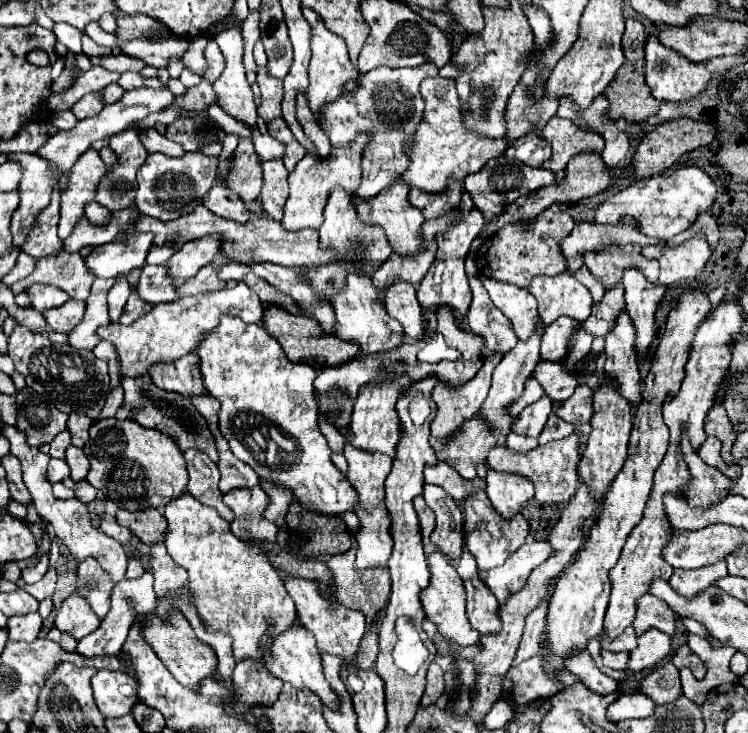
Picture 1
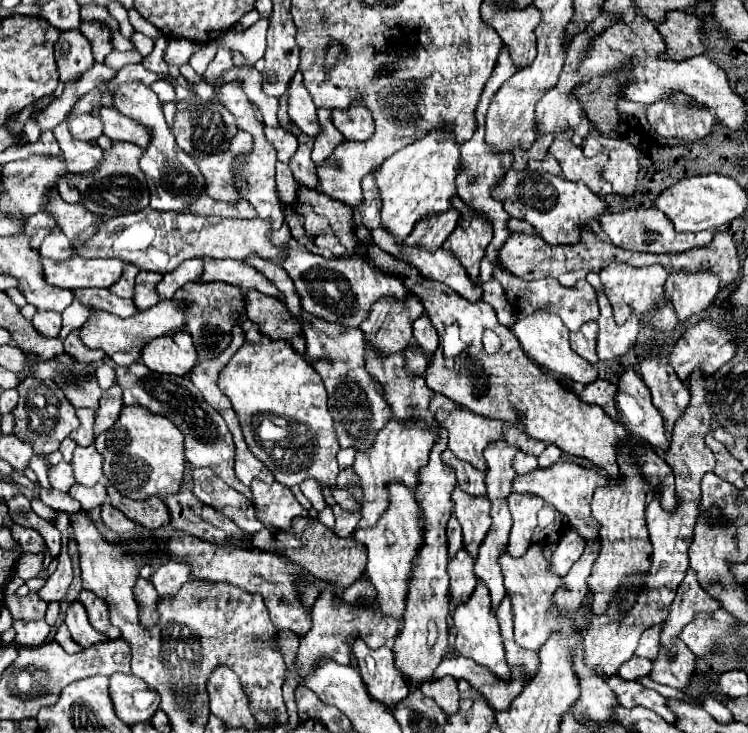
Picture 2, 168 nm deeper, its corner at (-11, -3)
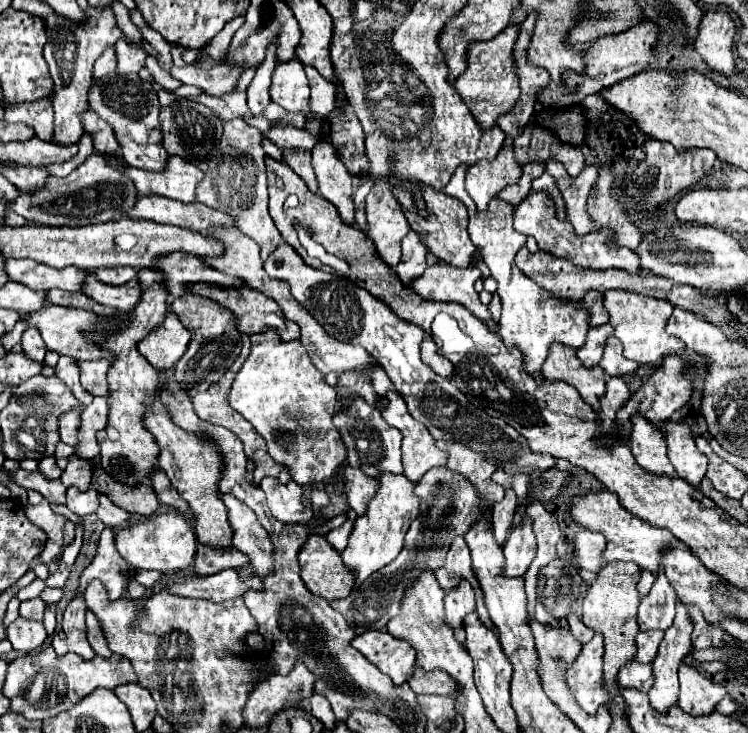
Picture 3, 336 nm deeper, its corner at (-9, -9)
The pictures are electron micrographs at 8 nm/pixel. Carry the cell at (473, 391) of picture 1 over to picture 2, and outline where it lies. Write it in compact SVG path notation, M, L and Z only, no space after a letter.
M466 409L454 411L446 417L446 423L438 421L448 431L448 449L462 461L468 461L480 471L488 471L484 461L484 449L496 443L502 435L502 425L496 419L484 419L482 415Z

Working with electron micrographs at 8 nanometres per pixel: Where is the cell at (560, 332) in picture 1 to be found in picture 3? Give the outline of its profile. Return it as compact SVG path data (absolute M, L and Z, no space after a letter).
M600 325L600 327L590 327L586 343L576 351L576 357L586 365L586 367L594 367L598 365L602 351L604 351L604 343L606 339L612 335L612 325Z

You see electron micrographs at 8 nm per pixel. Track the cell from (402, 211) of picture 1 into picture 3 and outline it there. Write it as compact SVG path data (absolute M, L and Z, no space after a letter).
M432 263L410 285L424 299L452 301L452 303L464 305L472 315L486 321L488 327L492 331L496 331L496 323L492 321L488 307L480 303L478 293L474 289L474 283L480 275L482 273L480 273L478 267L456 269L456 267L450 267L450 265L444 265L444 263Z

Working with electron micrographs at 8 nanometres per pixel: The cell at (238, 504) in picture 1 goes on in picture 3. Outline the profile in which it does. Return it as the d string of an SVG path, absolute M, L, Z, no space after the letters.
M264 477L260 481L262 491L266 493L266 501L268 507L272 511L272 515L282 521L282 523L310 523L312 521L312 513L304 511L300 505L300 495L302 495L302 487L296 485L294 481L288 483L278 483L274 477Z

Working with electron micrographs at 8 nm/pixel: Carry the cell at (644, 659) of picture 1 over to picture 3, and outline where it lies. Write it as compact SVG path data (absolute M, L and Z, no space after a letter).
M680 665L680 707L686 711L686 713L692 713L692 715L706 715L706 713L712 713L716 703L726 695L726 689L724 685L720 683L714 683L710 677L702 675L696 667L692 665Z

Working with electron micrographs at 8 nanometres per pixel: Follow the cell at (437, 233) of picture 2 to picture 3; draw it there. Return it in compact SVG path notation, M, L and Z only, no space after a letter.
M410 231L402 239L402 259L396 265L396 273L402 279L402 283L410 283L414 277L418 277L426 269L426 247L420 241L420 235L416 231Z

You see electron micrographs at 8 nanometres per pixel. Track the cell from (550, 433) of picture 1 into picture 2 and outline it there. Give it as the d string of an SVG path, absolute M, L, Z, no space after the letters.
M548 445L548 447L544 449L544 453L538 457L538 465L540 465L540 467L550 467L550 465L554 465L560 457L562 457L562 451L560 451L556 445Z

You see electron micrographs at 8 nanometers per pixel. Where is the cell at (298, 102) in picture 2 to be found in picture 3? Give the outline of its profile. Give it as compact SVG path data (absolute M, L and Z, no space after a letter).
M292 59L276 67L272 75L270 97L274 103L282 105L290 113L302 113L302 115L310 113L310 107L308 107L310 89L300 61Z

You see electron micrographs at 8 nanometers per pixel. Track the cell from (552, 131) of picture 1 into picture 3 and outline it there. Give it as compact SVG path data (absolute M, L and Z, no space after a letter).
M558 161L546 163L546 173L550 173L558 181L558 187L562 189L566 215L572 221L578 235L586 235L594 231L594 223L590 221L590 215L586 213L586 199L598 177L596 169L598 169L596 165L586 165L578 177L570 177L566 169L558 165Z

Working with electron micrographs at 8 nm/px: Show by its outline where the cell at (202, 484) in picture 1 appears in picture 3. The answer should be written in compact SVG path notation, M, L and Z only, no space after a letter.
M218 493L218 497L222 497L222 503L228 509L230 527L234 529L234 547L250 557L250 565L258 575L268 575L272 567L272 543L254 511L236 497L224 493Z

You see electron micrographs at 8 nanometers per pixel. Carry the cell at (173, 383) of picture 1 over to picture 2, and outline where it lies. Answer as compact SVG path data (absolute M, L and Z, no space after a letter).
M174 331L144 345L142 359L148 369L158 373L186 375L196 365L196 349L188 331Z

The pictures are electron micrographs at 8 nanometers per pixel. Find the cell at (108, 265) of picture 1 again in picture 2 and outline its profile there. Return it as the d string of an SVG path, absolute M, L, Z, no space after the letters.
M40 257L44 281L62 287L62 289L78 289L78 287L110 287L124 269L126 263L120 259L80 259L70 257L66 261L52 261Z

